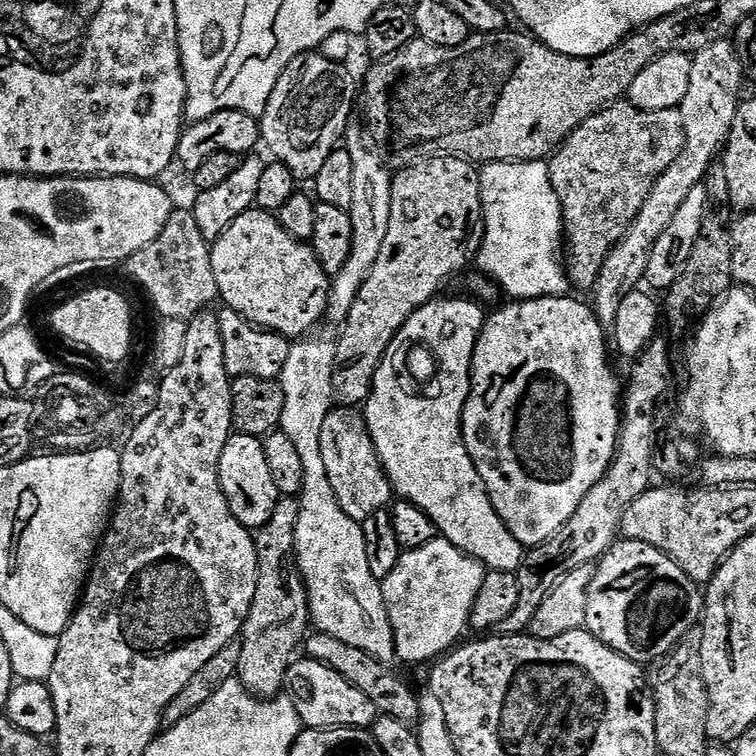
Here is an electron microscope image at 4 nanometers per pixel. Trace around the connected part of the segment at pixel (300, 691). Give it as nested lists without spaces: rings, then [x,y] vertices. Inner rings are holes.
[[[297,658],[288,667],[286,681],[287,695],[291,696],[300,715],[300,723],[305,729],[310,728],[362,728],[371,729],[378,719],[374,702],[362,694],[342,674],[334,674],[330,666],[314,662],[307,658]]]

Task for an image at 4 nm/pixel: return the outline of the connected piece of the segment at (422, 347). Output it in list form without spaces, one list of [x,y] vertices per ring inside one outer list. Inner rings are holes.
[[[437,298],[431,300],[426,306],[422,306],[414,314],[410,314],[410,318],[404,323],[402,330],[398,330],[398,334],[394,334],[394,342],[390,342],[390,346],[386,350],[386,354],[382,358],[382,362],[372,379],[372,393],[368,395],[368,399],[362,405],[363,418],[368,427],[369,436],[373,440],[377,458],[380,459],[380,464],[384,468],[389,482],[392,484],[393,493],[399,499],[408,500],[426,514],[430,514],[437,533],[443,539],[449,540],[454,546],[458,546],[458,550],[462,550],[467,556],[472,556],[480,561],[485,569],[494,572],[515,573],[524,561],[525,545],[520,544],[518,538],[514,538],[514,534],[510,534],[510,530],[506,530],[502,518],[498,518],[498,514],[490,502],[490,494],[486,494],[486,486],[482,482],[482,478],[478,474],[470,454],[466,450],[466,442],[464,441],[464,407],[468,401],[468,392],[472,389],[472,359],[474,358],[474,350],[480,337],[480,331],[484,329],[486,312],[480,309],[483,307],[479,303],[473,302],[471,299],[468,299],[469,301],[444,299]]]

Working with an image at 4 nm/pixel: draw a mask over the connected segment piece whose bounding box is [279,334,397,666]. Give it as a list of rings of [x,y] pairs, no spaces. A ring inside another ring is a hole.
[[[309,335],[292,344],[290,358],[286,358],[286,366],[280,375],[280,385],[284,391],[284,405],[280,428],[294,442],[298,450],[298,458],[302,458],[302,490],[299,494],[300,513],[298,526],[294,534],[296,547],[296,570],[304,579],[308,591],[308,614],[315,631],[330,634],[330,638],[338,638],[338,642],[346,642],[346,646],[354,646],[366,654],[375,656],[378,662],[392,666],[397,663],[394,634],[390,626],[390,618],[386,614],[384,589],[381,581],[370,574],[370,562],[366,558],[366,538],[362,524],[342,512],[338,500],[334,496],[330,481],[326,476],[325,463],[322,462],[320,435],[322,424],[328,412],[334,408],[332,399],[332,375],[336,365],[336,340],[328,336]]]

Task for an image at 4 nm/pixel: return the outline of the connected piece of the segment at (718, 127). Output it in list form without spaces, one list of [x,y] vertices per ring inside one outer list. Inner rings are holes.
[[[731,39],[714,42],[714,46],[706,46],[706,50],[692,57],[690,90],[686,90],[686,98],[679,107],[684,123],[682,154],[678,154],[678,158],[670,162],[666,174],[654,182],[654,190],[650,190],[650,198],[642,202],[638,218],[634,218],[630,230],[610,250],[606,262],[602,262],[598,282],[590,293],[590,307],[605,329],[610,330],[614,326],[614,318],[618,318],[618,309],[626,294],[637,291],[645,283],[644,275],[646,266],[650,266],[654,242],[662,238],[666,226],[670,226],[674,214],[678,214],[682,201],[688,197],[690,190],[694,190],[694,186],[704,183],[708,171],[723,153],[734,126],[736,105],[742,96],[740,84],[742,73]]]

